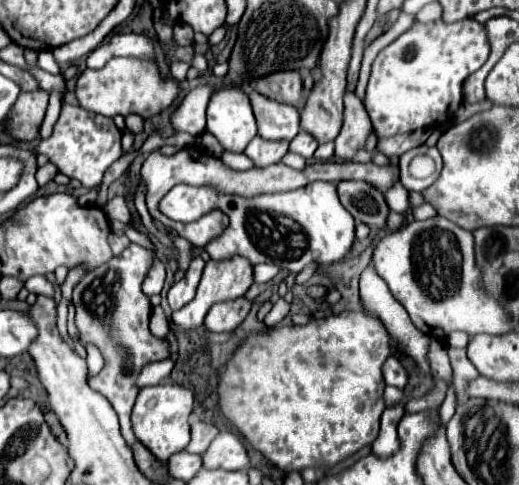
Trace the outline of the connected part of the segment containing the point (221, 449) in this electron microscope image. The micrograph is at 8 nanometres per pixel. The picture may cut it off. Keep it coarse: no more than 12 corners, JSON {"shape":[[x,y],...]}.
{"shape":[[222,431],[202,455],[206,469],[248,469],[232,431]]}

